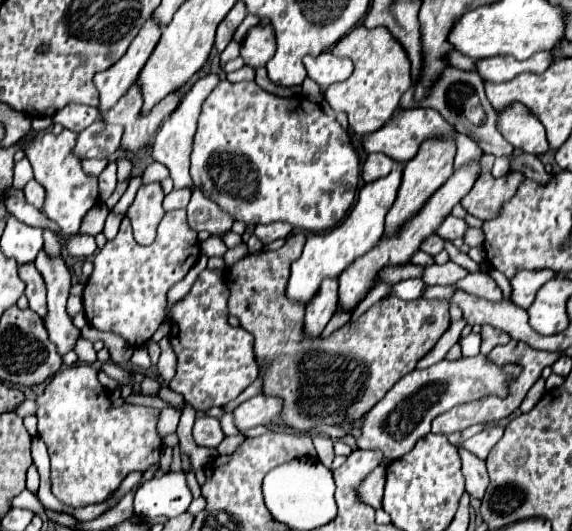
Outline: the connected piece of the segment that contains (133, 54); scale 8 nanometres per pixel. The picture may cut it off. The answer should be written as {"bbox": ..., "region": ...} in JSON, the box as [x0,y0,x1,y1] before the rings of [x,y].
{"bbox":[93,19,161,121],"region":[[[149,19],[135,41],[129,45],[127,53],[107,71],[95,73],[93,83],[99,91],[99,121],[103,121],[105,113],[129,91],[129,87],[139,77],[139,71],[143,69],[143,63],[147,61],[147,55],[151,55],[151,47],[159,41],[161,29],[155,27],[155,21]]]}

